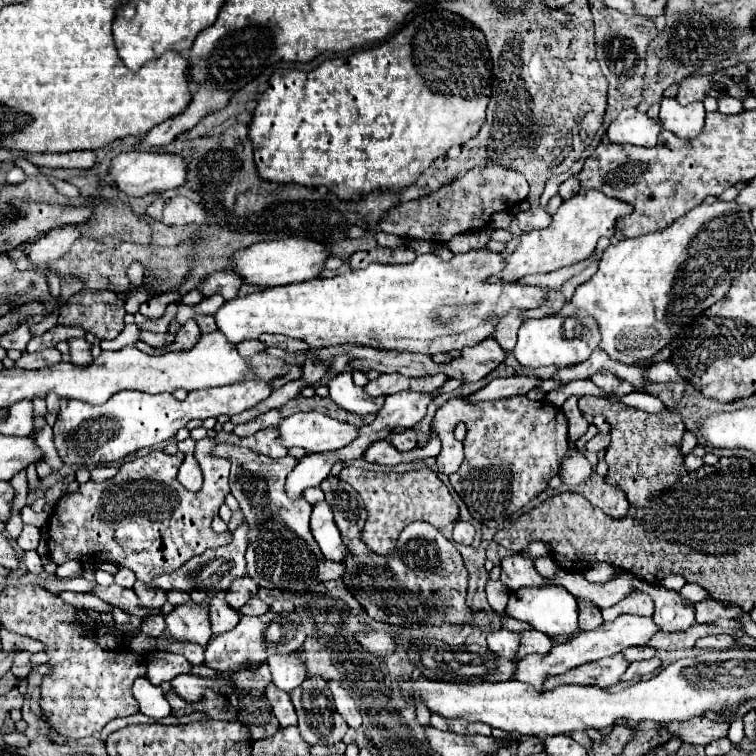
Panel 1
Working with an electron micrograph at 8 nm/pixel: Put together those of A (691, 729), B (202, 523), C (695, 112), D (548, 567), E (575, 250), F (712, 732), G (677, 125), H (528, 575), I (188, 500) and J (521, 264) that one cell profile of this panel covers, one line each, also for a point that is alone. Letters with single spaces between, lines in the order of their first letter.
A F
B I
C G
D
E J
H

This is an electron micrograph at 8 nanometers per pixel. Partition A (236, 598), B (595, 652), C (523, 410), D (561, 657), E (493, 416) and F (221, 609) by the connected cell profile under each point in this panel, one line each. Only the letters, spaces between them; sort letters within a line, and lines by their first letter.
A
B D
C E
F

